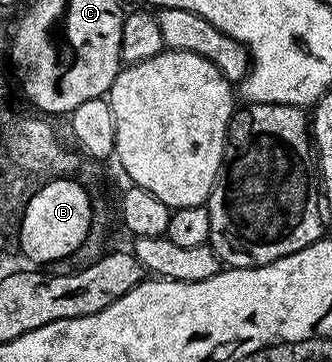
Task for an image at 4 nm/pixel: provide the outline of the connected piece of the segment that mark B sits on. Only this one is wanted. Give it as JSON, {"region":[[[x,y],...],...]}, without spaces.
{"region":[[[57,183],[42,191],[25,219],[24,246],[22,253],[33,265],[39,263],[58,263],[65,261],[65,251],[73,254],[73,247],[86,245],[90,238],[85,232],[88,222],[88,204],[85,195],[77,187],[69,183]]]}

